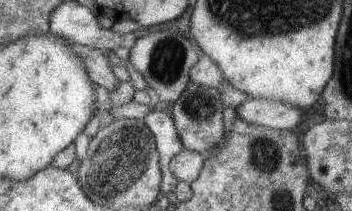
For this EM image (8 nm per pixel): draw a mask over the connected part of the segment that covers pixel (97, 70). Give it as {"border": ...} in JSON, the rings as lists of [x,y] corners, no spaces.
{"border":[[[71,44],[70,48],[82,60],[84,68],[95,84],[99,84],[107,91],[114,89],[119,80],[113,74],[105,52],[101,51],[100,48],[90,48],[81,44]]]}

